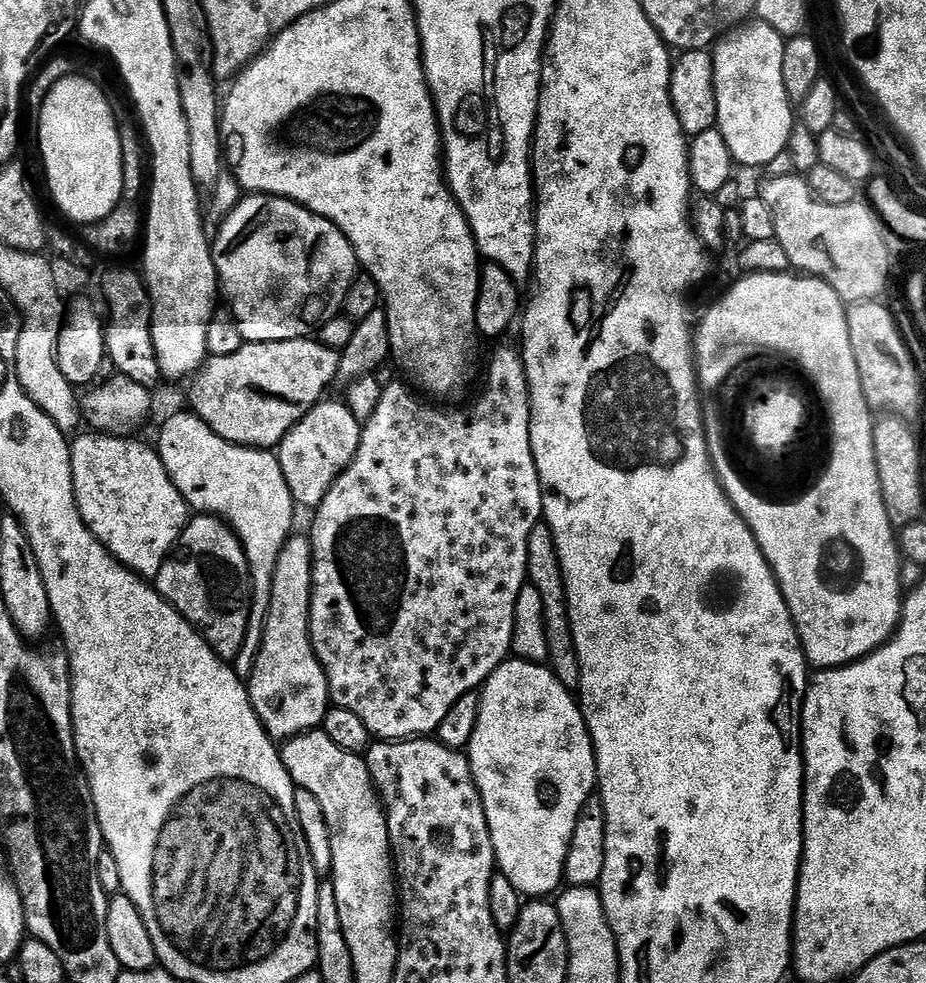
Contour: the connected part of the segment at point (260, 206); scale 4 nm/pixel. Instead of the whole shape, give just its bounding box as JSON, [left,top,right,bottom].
[211,194,358,344]

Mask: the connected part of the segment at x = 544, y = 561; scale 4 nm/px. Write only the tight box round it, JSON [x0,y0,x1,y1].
[527,522,580,690]

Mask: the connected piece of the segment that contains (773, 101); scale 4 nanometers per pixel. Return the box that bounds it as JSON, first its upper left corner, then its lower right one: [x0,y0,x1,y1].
[713,18,794,170]

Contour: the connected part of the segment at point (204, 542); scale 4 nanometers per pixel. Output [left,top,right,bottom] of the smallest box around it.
[154,514,253,661]

